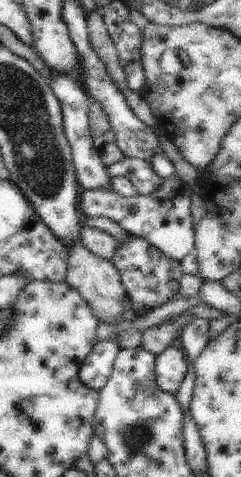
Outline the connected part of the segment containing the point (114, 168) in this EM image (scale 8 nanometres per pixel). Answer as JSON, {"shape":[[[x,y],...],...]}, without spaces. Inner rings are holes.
{"shape":[[[125,156],[116,164],[106,166],[106,174],[112,178],[115,176],[126,177],[139,195],[151,195],[162,185],[163,180],[154,171],[150,161]]]}

